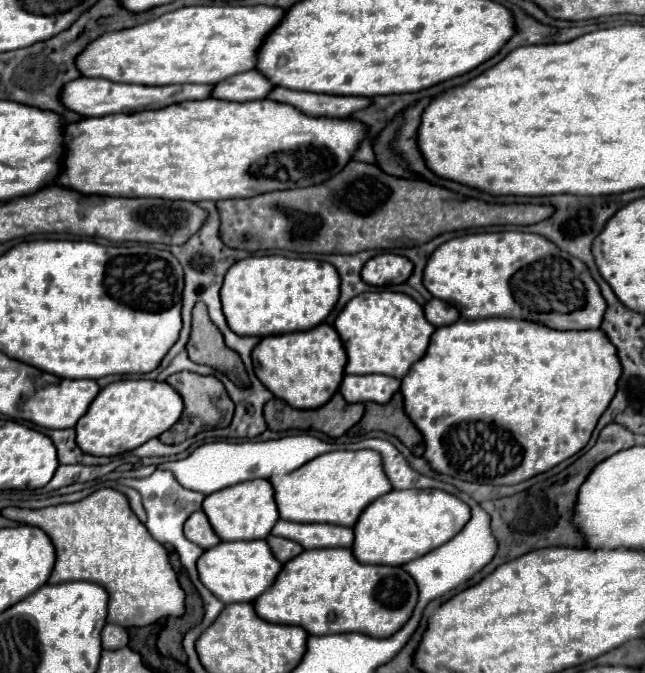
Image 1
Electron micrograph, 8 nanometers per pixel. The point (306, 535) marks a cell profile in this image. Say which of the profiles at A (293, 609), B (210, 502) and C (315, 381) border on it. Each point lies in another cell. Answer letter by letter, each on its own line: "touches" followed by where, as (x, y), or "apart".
A: touches (327, 547)
B: touches (273, 526)
C: apart

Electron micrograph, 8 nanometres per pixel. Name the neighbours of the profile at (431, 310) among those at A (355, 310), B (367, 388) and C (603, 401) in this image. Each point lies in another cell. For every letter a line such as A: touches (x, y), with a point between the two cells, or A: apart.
A: touches (426, 318)
B: apart
C: touches (448, 324)

